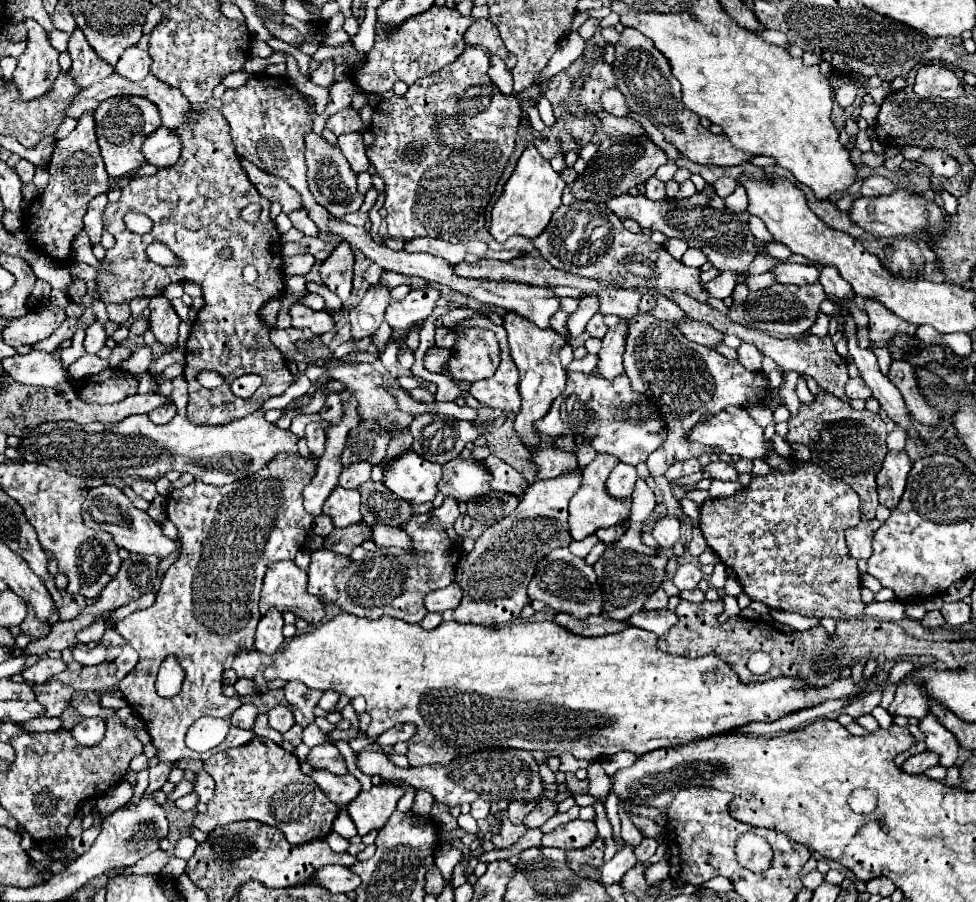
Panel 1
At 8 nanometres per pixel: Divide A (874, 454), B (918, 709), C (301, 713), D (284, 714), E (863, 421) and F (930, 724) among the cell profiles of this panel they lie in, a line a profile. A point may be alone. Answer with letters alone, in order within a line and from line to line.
A E
B
C
D
F

